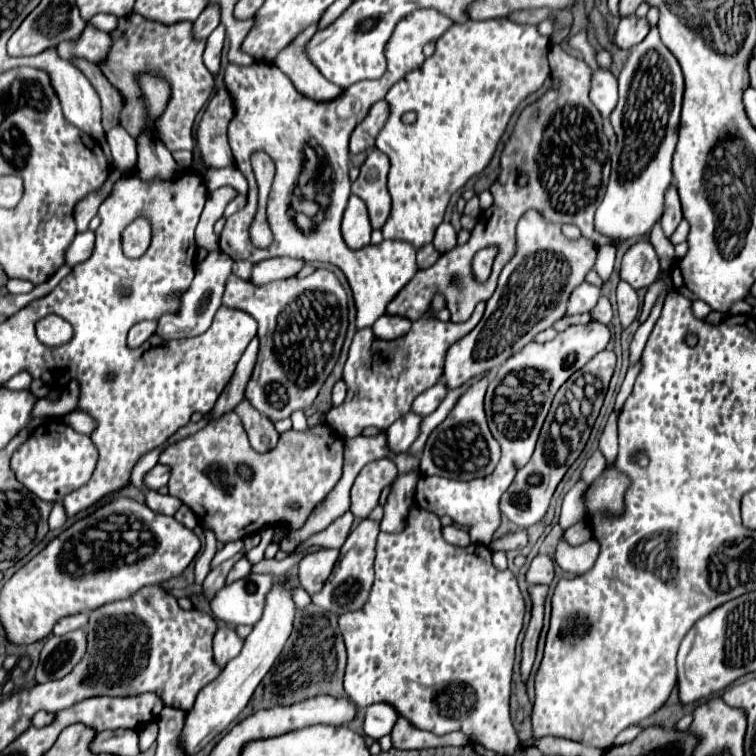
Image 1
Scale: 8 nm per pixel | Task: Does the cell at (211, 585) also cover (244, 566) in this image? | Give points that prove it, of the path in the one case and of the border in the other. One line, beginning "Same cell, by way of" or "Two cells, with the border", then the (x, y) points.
Two cells, with the border (227, 584), (226, 579), (229, 575), (229, 572), (232, 570), (232, 567), (239, 561), (239, 558), (245, 556)

